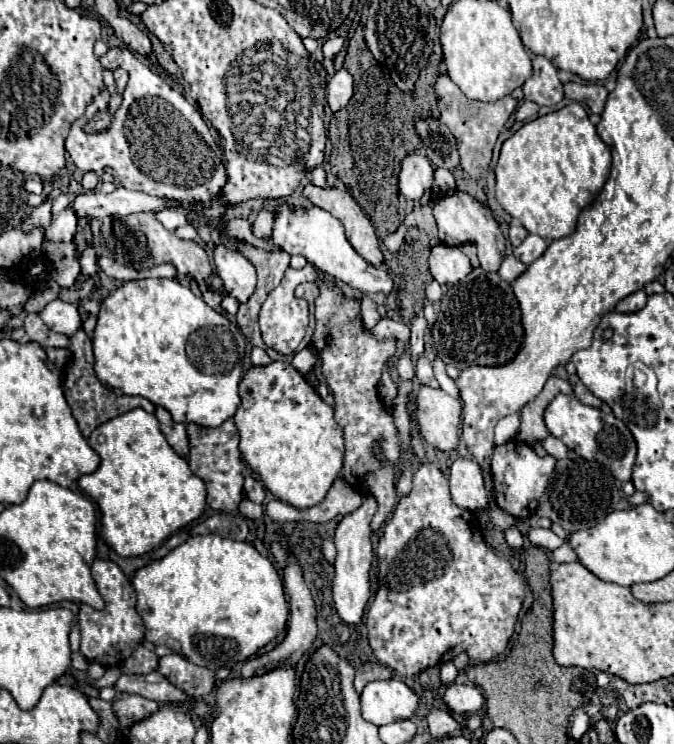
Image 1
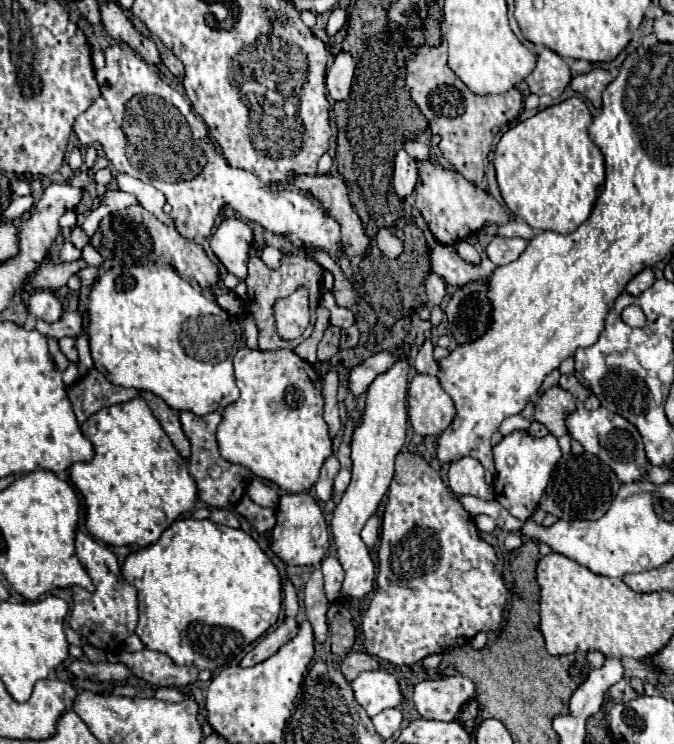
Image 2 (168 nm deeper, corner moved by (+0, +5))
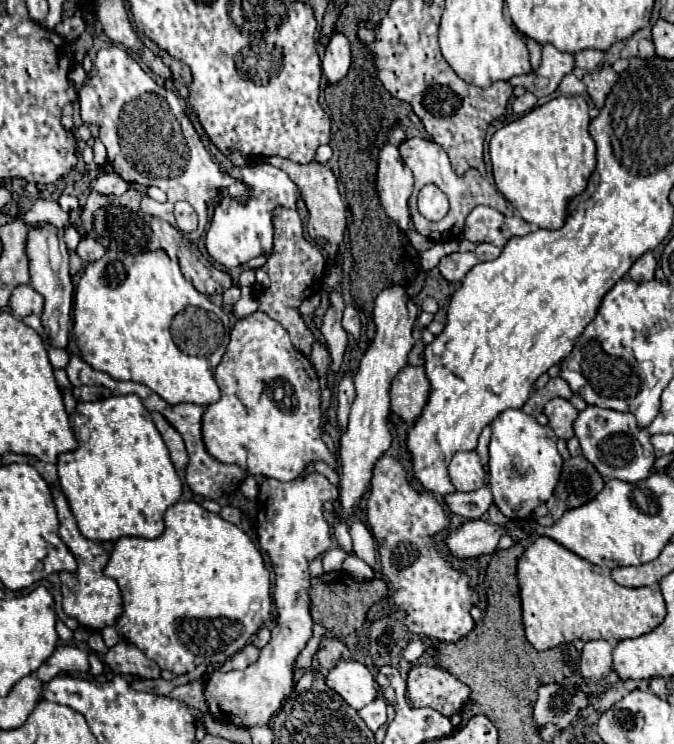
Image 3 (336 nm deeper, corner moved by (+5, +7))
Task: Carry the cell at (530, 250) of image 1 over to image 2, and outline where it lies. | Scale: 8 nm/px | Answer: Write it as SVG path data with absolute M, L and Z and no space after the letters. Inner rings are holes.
M495 236L489 246L487 246L487 256L497 264L497 266L505 266L513 260L517 260L523 254L523 248L527 248L529 240L523 238L501 238Z

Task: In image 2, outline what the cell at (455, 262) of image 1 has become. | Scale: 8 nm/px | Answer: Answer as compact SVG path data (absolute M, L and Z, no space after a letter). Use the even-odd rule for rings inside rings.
M437 244L431 250L431 270L439 274L447 284L453 286L465 286L471 280L483 280L491 278L491 272L495 272L495 264L483 256L479 266L467 264L461 260L461 256L455 252L455 246L449 244Z

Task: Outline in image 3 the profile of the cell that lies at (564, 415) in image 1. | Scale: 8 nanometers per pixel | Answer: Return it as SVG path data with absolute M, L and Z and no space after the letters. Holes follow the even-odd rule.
M588 406L578 414L574 422L574 434L580 440L584 456L594 464L604 480L618 478L624 482L640 482L652 474L656 456L650 444L650 432L638 426L634 414Z

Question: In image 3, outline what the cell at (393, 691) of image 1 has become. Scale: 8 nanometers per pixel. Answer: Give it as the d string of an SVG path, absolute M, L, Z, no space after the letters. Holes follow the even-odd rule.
M340 658L334 664L334 668L328 670L324 680L328 688L340 694L344 702L354 710L364 708L368 702L376 698L376 680L372 672L356 660Z

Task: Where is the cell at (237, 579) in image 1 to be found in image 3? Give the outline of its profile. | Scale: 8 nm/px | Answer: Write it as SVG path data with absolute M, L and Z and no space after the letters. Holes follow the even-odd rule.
M176 502L174 506L170 506L164 514L166 520L166 530L162 536L146 540L146 538L136 538L136 536L122 536L116 540L110 560L104 566L104 574L114 578L120 586L120 594L122 594L122 616L116 622L116 630L122 634L124 640L132 642L134 646L138 646L150 660L154 660L160 670L170 670L174 674L186 674L190 670L194 670L198 664L206 664L206 666L220 666L224 664L230 656L234 656L240 648L244 648L250 638L264 626L264 622L270 618L270 606L272 606L272 598L270 598L270 572L264 566L264 558L258 552L258 548L254 546L254 542L250 540L248 534L244 534L236 524L226 522L220 514L208 512L204 510L198 502Z

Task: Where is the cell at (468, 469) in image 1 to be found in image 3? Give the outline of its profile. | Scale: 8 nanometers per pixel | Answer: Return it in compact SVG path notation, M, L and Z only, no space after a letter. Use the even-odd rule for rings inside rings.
M458 452L452 458L448 472L454 488L460 492L474 492L484 484L482 464L476 452Z

